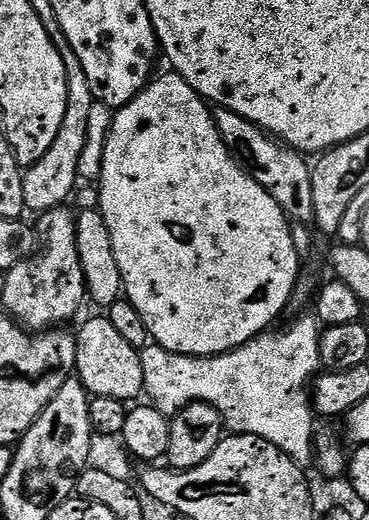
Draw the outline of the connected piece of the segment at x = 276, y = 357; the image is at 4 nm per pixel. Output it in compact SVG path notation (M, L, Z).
M308 316L289 323L284 330L275 329L271 328L258 334L235 350L224 354L210 354L207 358L169 352L165 348L149 344L140 351L139 356L146 401L168 416L180 414L186 406L194 402L204 402L221 415L224 427L231 434L248 434L261 440L269 440L269 444L281 448L281 452L289 455L300 467L307 468L309 464L311 466L317 418L309 399L309 387L321 370L319 359L321 323L318 318Z

